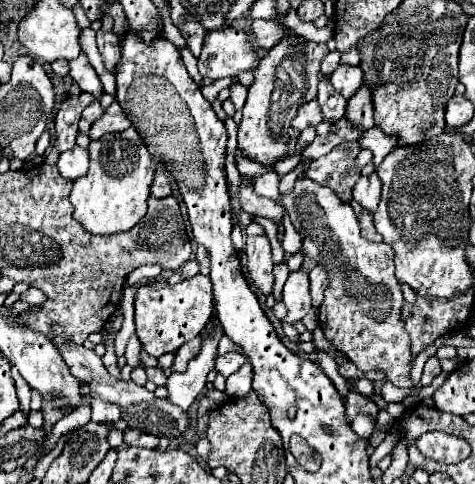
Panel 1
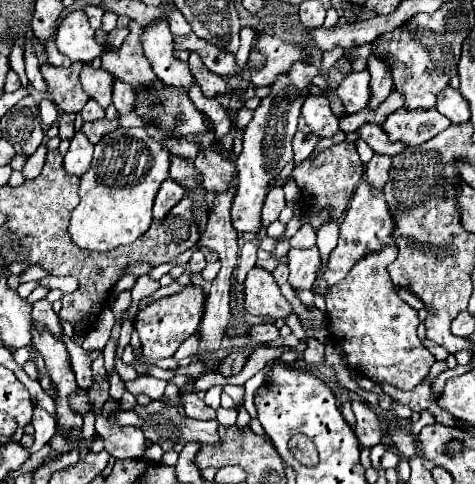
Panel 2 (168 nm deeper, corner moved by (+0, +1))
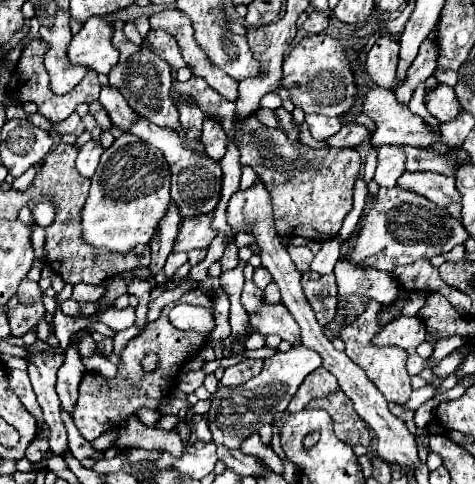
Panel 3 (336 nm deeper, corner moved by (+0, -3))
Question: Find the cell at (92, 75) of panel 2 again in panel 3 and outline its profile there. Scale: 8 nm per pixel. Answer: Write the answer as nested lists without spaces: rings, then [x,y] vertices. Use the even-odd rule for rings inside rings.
[[[113,86],[101,88],[99,102],[109,112],[109,118],[113,120],[113,124],[119,126],[123,132],[129,132],[131,124],[139,120],[139,116],[129,108],[127,100],[121,96],[121,92],[117,88],[113,88]]]

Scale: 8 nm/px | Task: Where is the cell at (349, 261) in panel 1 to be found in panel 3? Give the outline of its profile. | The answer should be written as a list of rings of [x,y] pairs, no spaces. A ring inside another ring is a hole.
[[[375,302],[367,304],[367,310],[351,324],[347,324],[341,330],[341,338],[345,342],[345,354],[363,368],[363,372],[367,374],[367,378],[383,392],[383,396],[387,398],[387,402],[395,402],[395,404],[403,404],[409,400],[411,396],[411,376],[405,370],[405,360],[407,360],[407,352],[401,348],[377,348],[371,344],[371,338],[381,330],[377,324],[377,314],[379,314],[381,306]]]

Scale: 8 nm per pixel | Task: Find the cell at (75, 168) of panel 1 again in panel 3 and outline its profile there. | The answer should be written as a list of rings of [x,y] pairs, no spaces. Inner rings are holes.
[[[87,142],[85,146],[79,148],[79,156],[77,156],[77,170],[81,176],[85,178],[91,178],[97,170],[97,164],[99,164],[99,158],[103,154],[103,146],[99,142]]]

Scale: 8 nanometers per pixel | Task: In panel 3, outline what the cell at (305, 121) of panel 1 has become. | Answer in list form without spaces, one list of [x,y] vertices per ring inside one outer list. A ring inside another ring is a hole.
[[[305,114],[305,122],[309,124],[311,136],[315,140],[325,140],[325,138],[337,134],[343,126],[343,122],[339,118],[327,118],[321,114]]]

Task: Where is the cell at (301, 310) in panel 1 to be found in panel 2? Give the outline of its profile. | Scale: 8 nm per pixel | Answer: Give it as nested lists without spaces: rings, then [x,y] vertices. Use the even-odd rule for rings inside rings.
[[[317,246],[301,250],[291,248],[287,252],[287,266],[289,266],[289,284],[295,290],[311,290],[313,282],[317,278],[317,272],[321,268],[321,258]]]

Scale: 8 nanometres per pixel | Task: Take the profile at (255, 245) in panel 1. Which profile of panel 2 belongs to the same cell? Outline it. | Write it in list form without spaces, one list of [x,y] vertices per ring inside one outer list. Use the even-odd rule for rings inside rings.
[[[253,266],[245,278],[245,306],[249,314],[273,316],[273,320],[293,312],[289,302],[281,296],[273,274],[257,266]]]

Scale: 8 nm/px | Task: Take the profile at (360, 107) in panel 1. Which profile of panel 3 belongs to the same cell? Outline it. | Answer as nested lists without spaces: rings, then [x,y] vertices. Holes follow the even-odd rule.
[[[383,34],[371,46],[367,54],[367,72],[373,82],[381,88],[393,88],[395,72],[397,72],[397,56],[399,56],[399,42],[391,34]]]

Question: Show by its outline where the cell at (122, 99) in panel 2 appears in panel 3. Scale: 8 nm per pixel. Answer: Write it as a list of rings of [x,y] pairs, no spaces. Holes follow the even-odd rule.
[[[139,118],[139,122],[133,124],[131,132],[163,152],[171,168],[171,198],[179,208],[181,220],[189,216],[211,214],[221,194],[221,168],[217,168],[217,160],[209,156],[201,156],[201,152],[193,152],[191,148],[185,148],[181,140],[177,140],[177,134],[173,132],[173,128],[159,128],[145,118]]]

